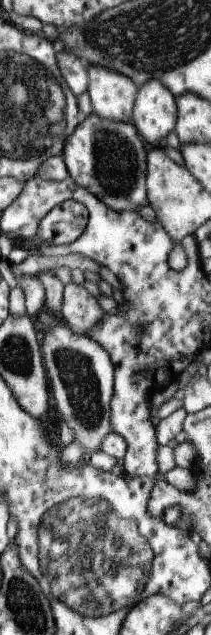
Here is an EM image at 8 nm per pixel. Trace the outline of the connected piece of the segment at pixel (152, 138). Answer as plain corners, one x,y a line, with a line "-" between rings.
146,81
137,91
131,122
147,148
165,143
168,133
175,130
176,118
177,98
160,81

